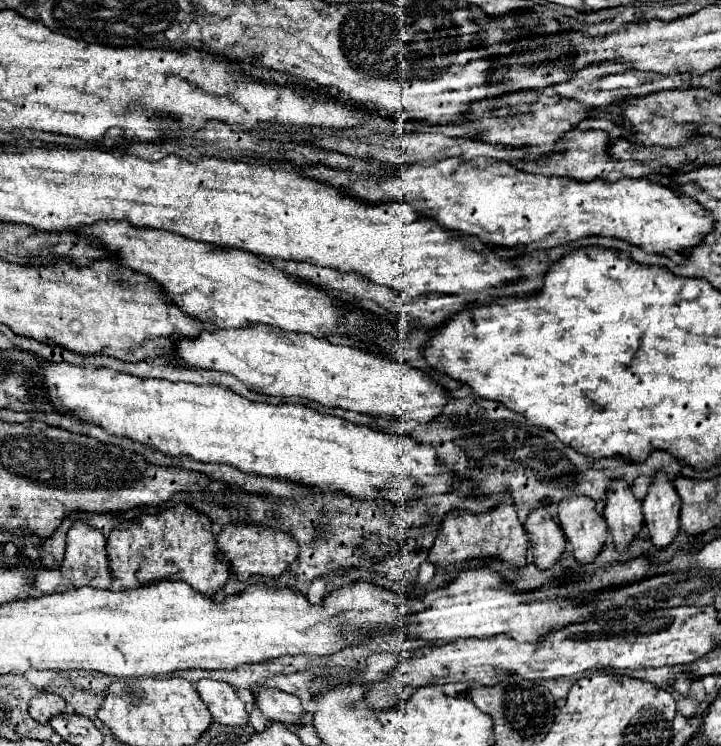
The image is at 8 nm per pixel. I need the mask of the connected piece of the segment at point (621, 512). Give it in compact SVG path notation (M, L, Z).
M623 480L611 482L605 504L605 520L613 536L613 544L619 552L625 552L643 528L641 502L633 496L629 484Z

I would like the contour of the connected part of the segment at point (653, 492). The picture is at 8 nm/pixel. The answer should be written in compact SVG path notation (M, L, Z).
M657 476L643 500L643 512L651 542L659 550L673 544L679 532L679 508L681 500L673 488L673 482L665 476Z

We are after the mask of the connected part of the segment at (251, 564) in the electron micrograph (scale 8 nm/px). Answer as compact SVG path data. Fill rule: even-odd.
M229 524L223 528L221 536L217 538L217 548L227 556L231 564L231 574L237 576L239 580L247 580L249 576L279 578L299 558L297 542L291 536L285 536L279 530L271 530L263 526Z

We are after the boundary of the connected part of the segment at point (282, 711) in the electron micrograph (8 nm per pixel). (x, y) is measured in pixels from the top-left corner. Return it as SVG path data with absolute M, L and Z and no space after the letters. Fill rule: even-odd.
M259 688L255 692L257 696L257 708L263 712L263 716L271 722L301 726L305 710L301 706L301 700L291 694L283 694L273 688Z

